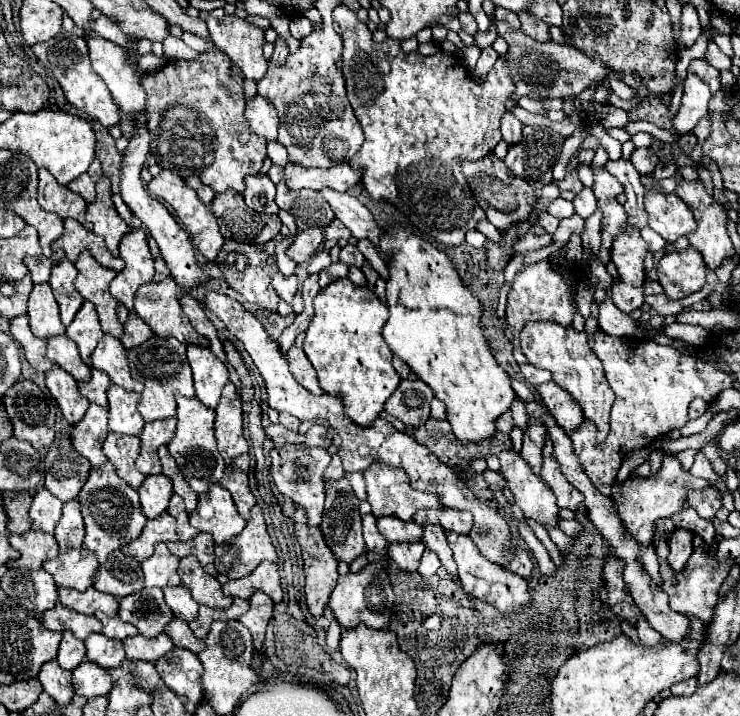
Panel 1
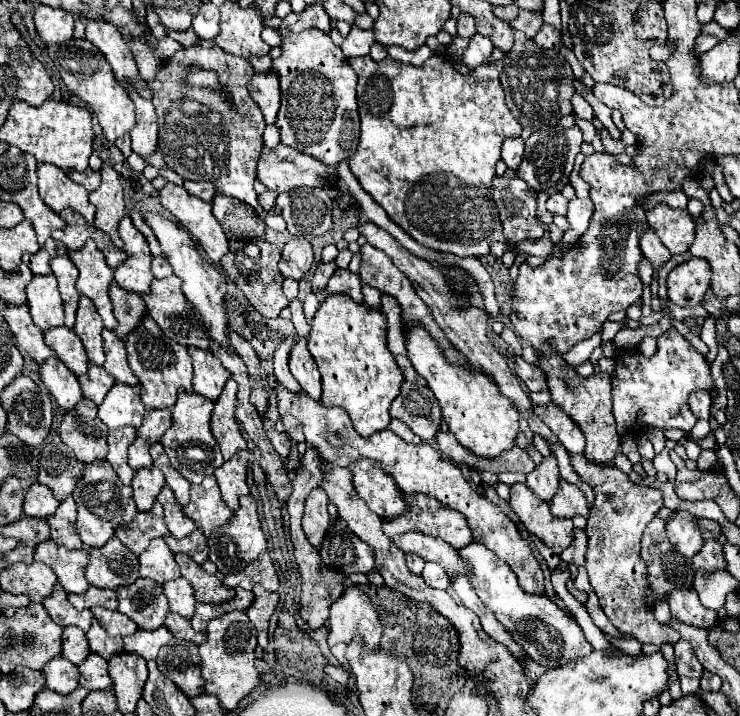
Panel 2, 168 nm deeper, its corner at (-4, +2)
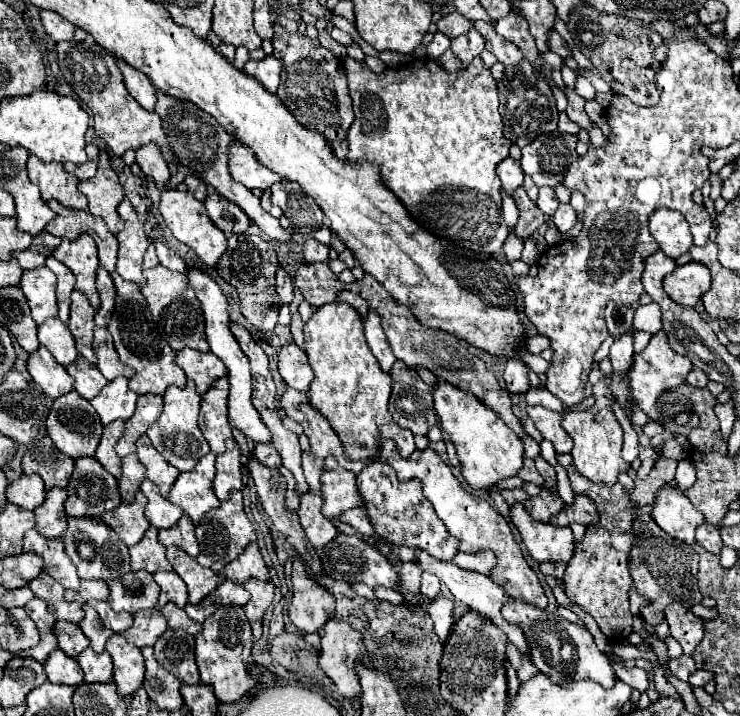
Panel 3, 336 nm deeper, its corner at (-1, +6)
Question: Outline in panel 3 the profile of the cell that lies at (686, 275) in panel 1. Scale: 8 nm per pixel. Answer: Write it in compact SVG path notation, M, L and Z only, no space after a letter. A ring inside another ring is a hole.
M689 262L683 266L677 266L671 274L665 276L663 286L671 300L675 300L681 306L695 306L699 298L709 290L709 270L707 266L699 262Z

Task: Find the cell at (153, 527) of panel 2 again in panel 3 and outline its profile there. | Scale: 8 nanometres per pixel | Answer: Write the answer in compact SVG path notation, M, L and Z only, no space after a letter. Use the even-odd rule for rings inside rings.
M139 492L133 504L121 504L119 508L115 508L115 512L105 512L101 520L111 530L115 530L117 536L131 548L151 528L149 520L145 518L145 506L147 506L147 498L143 492Z

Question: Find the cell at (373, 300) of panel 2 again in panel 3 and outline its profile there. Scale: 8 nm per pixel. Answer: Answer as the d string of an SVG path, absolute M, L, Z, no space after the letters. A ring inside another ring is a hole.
M369 308L369 314L365 316L365 338L369 342L371 352L381 362L381 368L389 372L391 366L393 366L393 362L395 362L395 356L393 356L393 352L389 348L385 332L383 332L381 316L373 308Z

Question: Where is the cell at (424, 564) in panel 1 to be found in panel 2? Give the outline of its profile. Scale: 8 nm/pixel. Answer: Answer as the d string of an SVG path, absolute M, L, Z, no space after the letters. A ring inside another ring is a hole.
M426 562L424 572L422 572L422 578L424 578L424 582L426 582L430 588L446 590L446 588L448 588L448 584L450 584L448 576L444 574L444 570L442 570L436 562Z

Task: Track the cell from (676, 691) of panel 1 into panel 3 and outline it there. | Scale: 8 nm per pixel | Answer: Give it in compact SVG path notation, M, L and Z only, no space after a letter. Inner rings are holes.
M683 654L683 656L681 656L681 658L677 658L677 660L669 660L669 670L671 670L671 674L673 674L675 678L679 678L679 680L687 682L687 680L689 680L689 676L691 676L697 668L695 668L693 658L691 658L691 656L687 656L687 654Z

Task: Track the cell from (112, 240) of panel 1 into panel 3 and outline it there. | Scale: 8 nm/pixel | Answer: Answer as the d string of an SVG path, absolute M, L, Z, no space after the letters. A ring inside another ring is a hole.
M101 150L101 158L97 166L99 166L97 176L93 180L79 182L79 190L89 200L89 212L93 216L103 218L107 228L113 234L117 234L123 230L123 220L117 214L117 206L125 198L125 192L123 192L123 186L119 184L117 174L109 164L109 156L105 150Z

